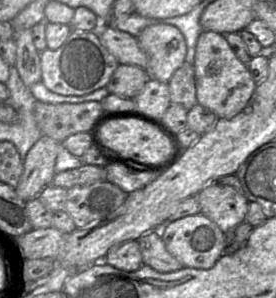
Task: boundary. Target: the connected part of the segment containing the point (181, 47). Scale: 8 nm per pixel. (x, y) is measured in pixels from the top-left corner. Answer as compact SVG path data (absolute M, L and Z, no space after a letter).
M156 24L145 27L137 36L137 41L146 54L145 71L150 79L168 83L185 61L186 42L183 34L173 25Z

